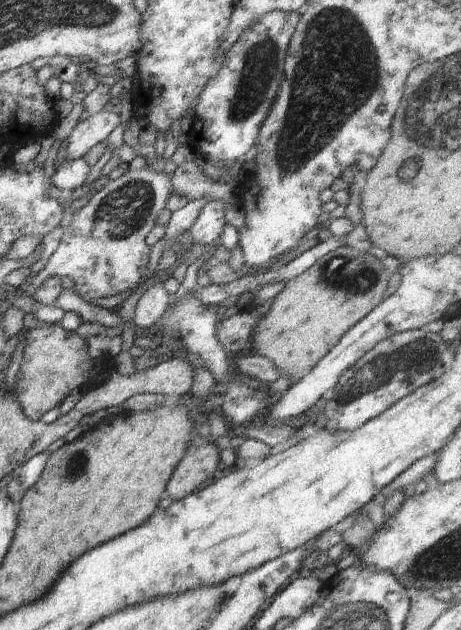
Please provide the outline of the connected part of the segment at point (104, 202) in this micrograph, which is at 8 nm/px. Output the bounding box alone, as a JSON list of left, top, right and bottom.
[18,166,173,302]

